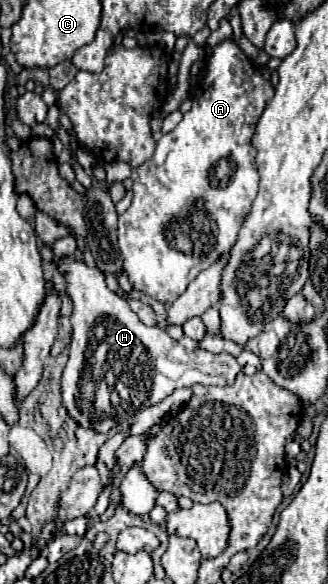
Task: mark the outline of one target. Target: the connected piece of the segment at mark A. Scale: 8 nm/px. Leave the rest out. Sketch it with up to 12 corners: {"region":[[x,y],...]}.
{"region":[[234,40],[132,170],[134,290],[172,304],[258,192],[272,84]]}

